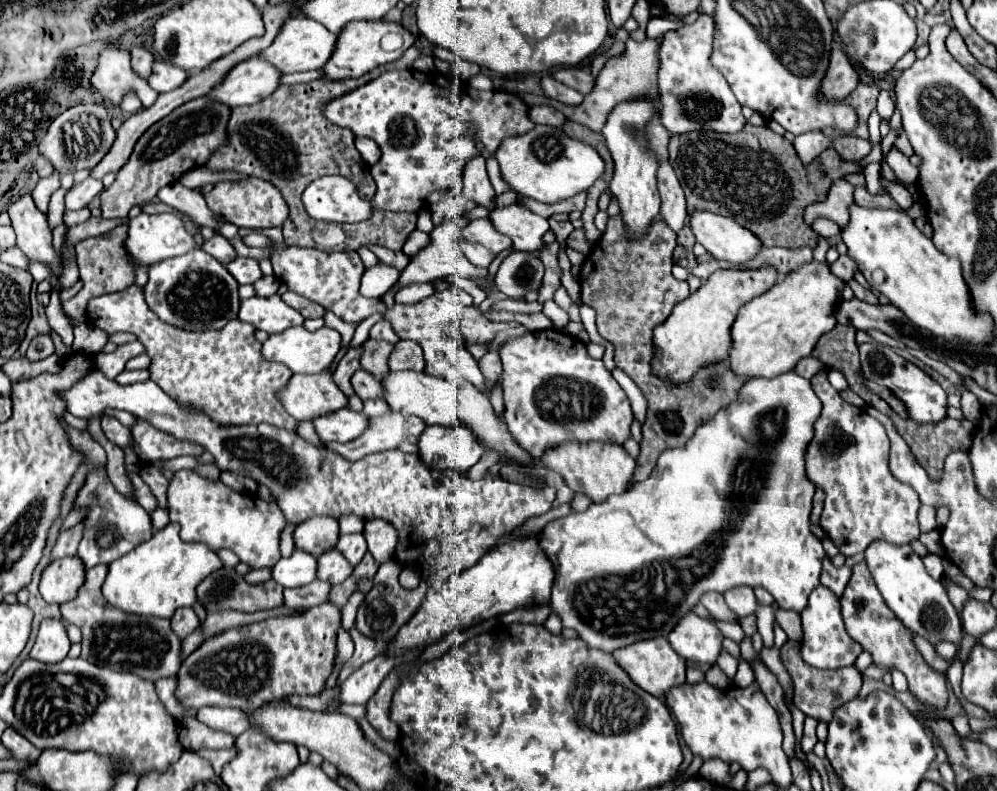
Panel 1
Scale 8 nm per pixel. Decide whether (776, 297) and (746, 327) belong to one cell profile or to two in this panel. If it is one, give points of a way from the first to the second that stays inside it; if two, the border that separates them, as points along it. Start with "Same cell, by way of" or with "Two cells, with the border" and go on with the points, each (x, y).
Same cell, by way of (767, 313)

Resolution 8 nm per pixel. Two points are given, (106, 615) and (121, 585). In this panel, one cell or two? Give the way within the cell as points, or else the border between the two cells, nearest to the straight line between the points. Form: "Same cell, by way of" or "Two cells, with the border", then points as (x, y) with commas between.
Two cells, with the border (108, 565), (107, 577), (102, 585), (102, 593), (108, 605), (123, 610), (124, 613), (138, 614), (140, 617), (170, 619)

